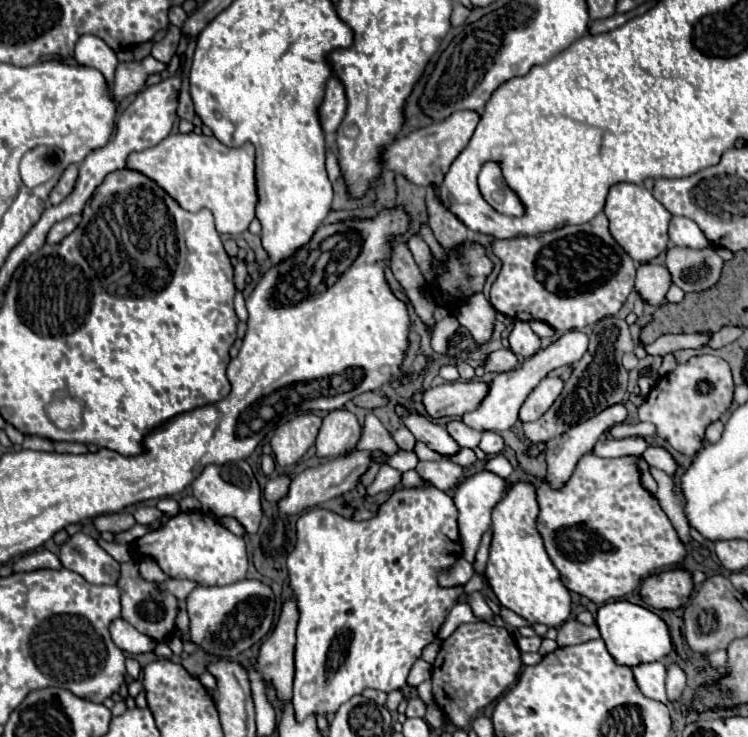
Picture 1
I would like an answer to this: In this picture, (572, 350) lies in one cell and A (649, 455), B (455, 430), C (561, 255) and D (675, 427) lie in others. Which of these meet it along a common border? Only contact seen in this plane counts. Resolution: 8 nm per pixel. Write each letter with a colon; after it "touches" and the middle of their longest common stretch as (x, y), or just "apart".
A: apart
B: touches (469, 426)
C: touches (574, 329)
D: apart

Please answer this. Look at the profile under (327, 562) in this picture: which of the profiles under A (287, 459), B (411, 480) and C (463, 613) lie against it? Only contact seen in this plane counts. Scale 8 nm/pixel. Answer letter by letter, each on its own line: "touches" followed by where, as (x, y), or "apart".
A: apart
B: touches (415, 488)
C: touches (445, 619)

